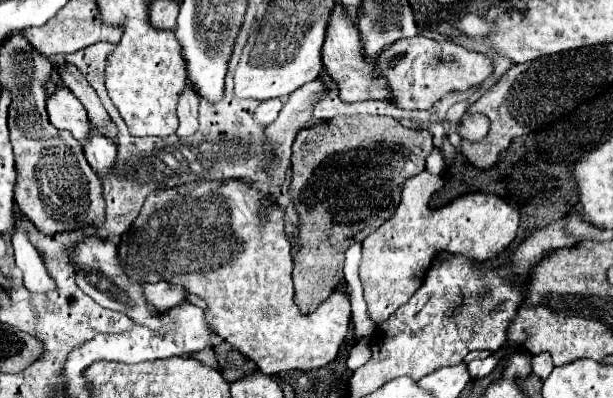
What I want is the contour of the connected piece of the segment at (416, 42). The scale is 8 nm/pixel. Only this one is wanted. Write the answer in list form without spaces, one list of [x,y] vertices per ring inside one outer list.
[[[413,36],[395,42],[375,62],[375,72],[389,80],[393,104],[409,110],[429,110],[435,102],[443,100],[449,92],[463,92],[479,86],[493,72],[493,60],[481,52],[471,52],[451,40],[431,40]]]

